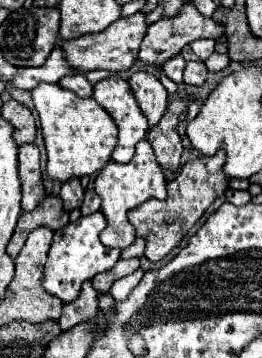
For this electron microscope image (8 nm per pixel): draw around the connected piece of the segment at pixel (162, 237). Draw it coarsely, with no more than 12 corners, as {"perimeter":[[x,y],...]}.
{"perimeter":[[225,153],[187,161],[129,213],[145,257],[175,249],[229,189]]}

